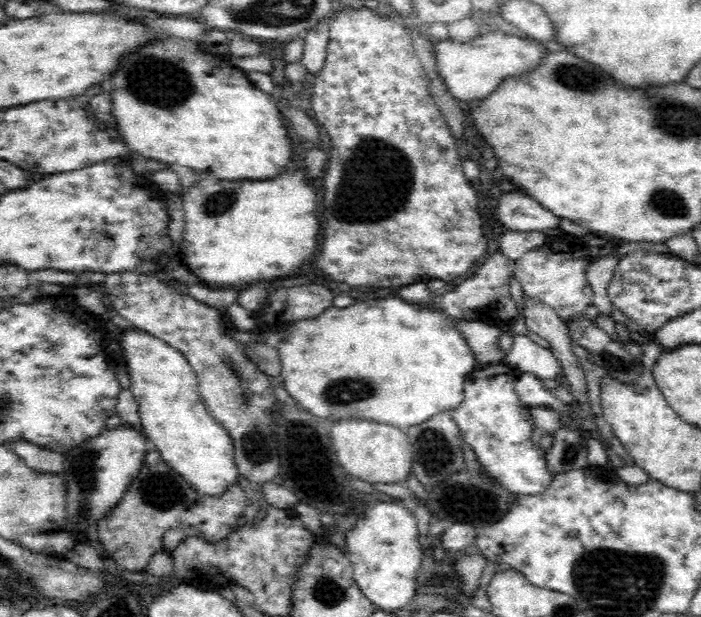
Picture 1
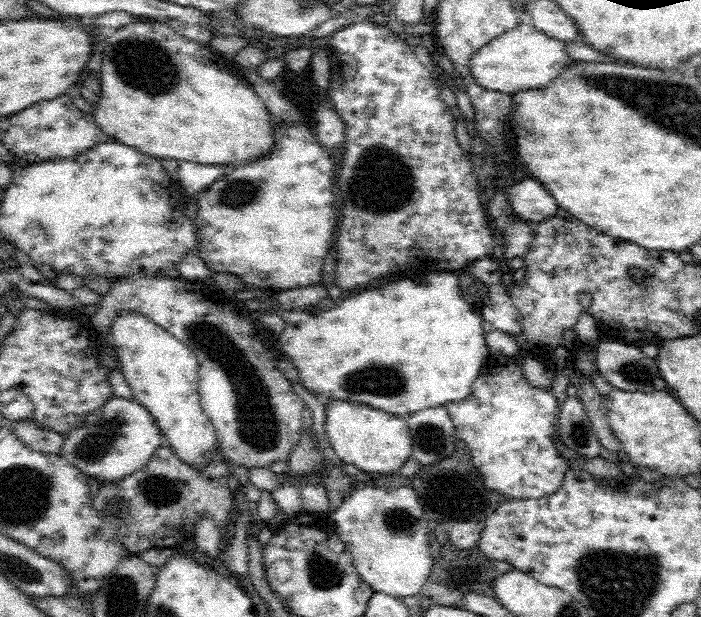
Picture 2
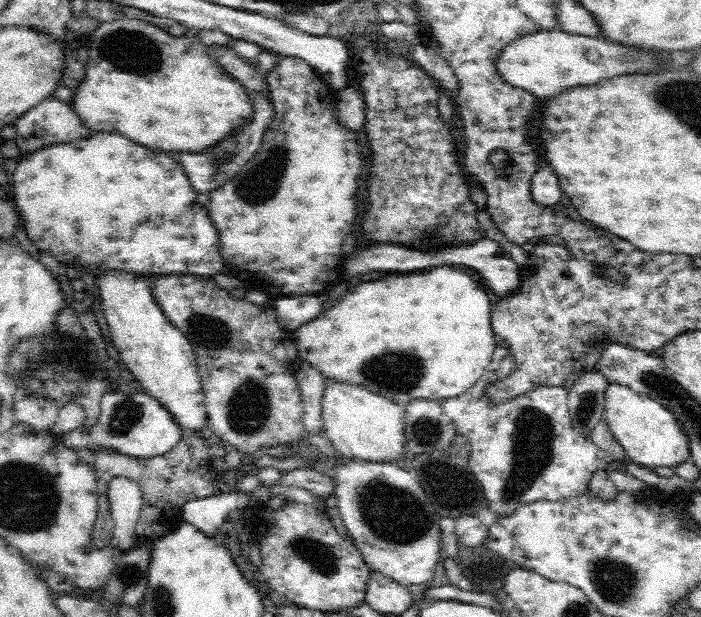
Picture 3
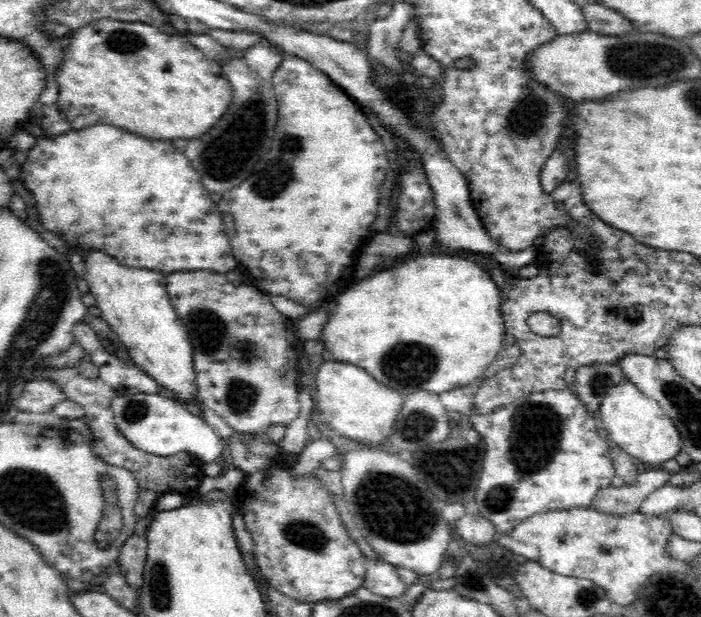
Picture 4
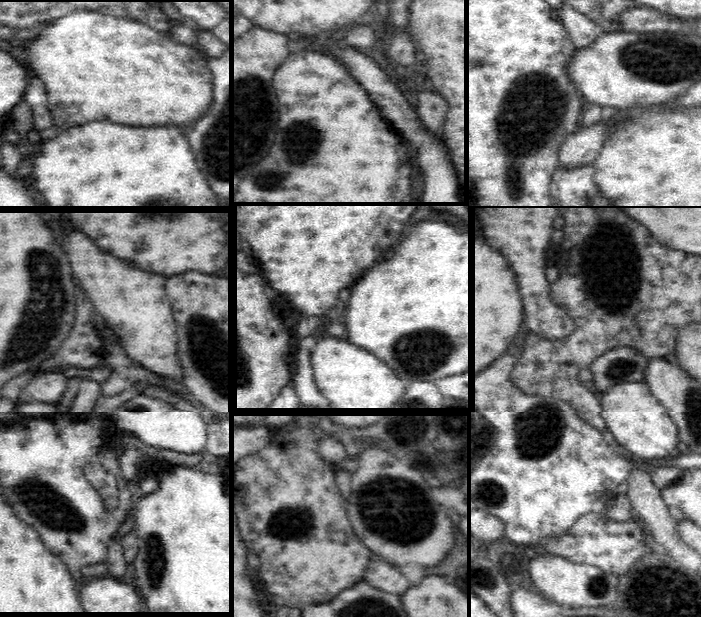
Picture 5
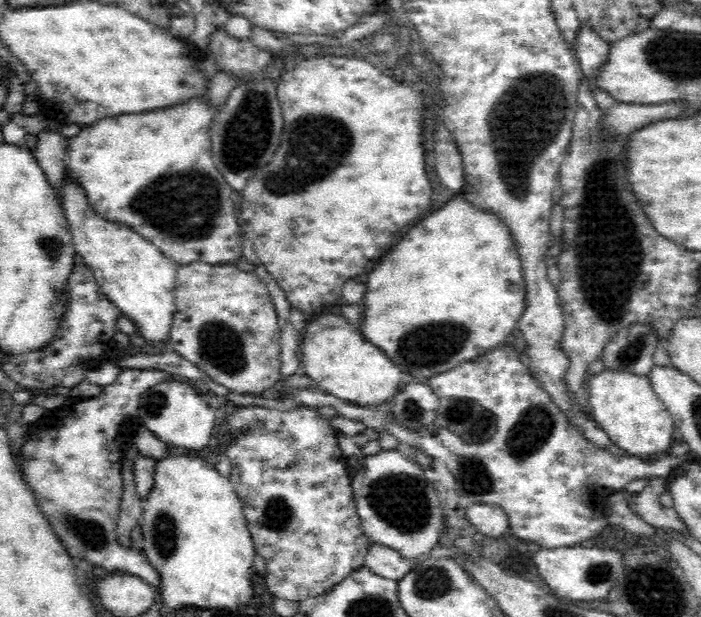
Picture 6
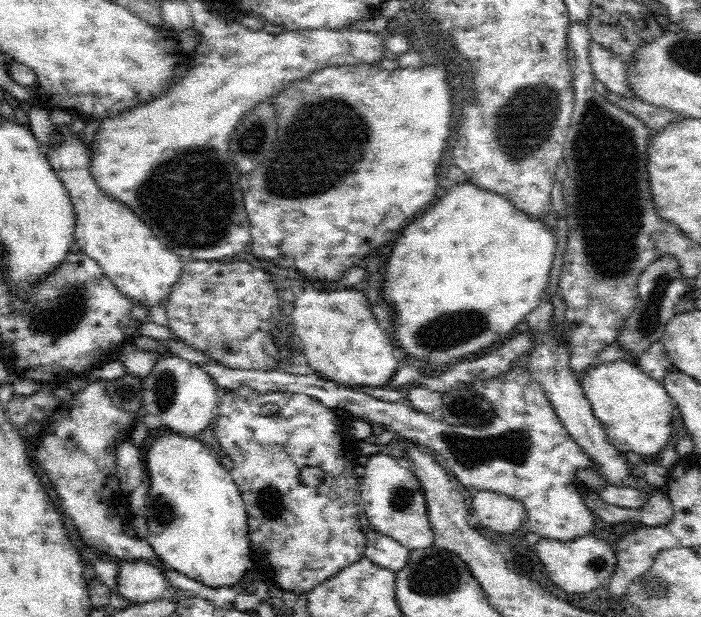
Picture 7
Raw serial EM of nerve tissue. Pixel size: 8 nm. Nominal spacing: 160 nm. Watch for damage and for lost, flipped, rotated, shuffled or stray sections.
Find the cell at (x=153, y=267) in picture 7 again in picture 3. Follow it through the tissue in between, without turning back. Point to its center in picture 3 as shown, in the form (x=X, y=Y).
(x=157, y=355)

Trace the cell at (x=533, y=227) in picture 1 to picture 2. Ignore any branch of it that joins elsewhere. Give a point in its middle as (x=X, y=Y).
(x=530, y=200)

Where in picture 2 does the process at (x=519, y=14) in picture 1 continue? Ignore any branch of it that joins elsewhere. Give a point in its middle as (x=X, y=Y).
(x=547, y=18)

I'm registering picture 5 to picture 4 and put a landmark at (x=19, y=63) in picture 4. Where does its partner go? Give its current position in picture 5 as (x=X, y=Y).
(x=14, y=65)

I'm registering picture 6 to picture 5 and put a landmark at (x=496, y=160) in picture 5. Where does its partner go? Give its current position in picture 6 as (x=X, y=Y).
(x=495, y=160)

